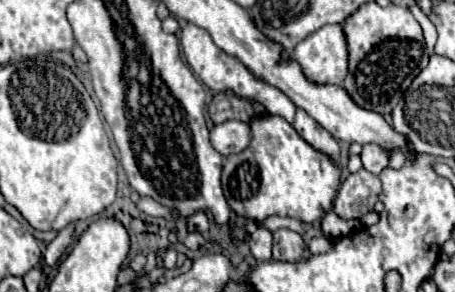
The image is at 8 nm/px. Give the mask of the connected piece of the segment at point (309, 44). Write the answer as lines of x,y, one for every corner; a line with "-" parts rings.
335,23
317,29
295,47
291,57
301,63
307,79
343,85
349,71
347,35
343,25

